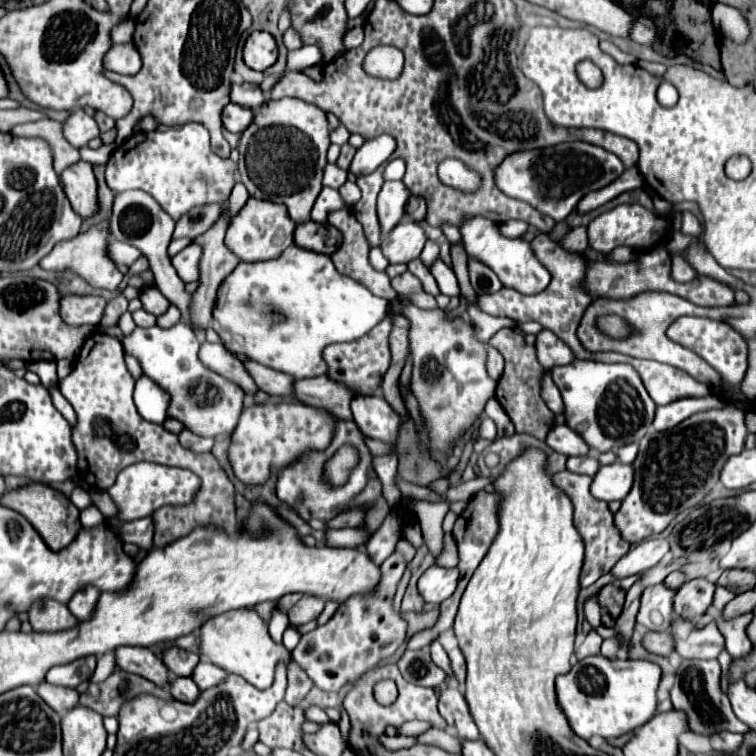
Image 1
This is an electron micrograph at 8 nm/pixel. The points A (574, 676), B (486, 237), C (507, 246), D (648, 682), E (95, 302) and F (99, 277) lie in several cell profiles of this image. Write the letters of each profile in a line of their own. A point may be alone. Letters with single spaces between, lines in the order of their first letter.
A D
B C
E
F

